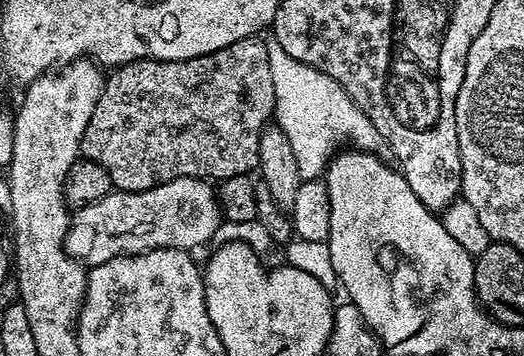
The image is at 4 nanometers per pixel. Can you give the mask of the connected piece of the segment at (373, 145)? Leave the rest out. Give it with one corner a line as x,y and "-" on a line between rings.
274,41
267,43
267,52
275,90
274,114
279,128
293,147
297,169
304,180
314,180
326,168
336,154
338,143
350,145
357,151
379,153
384,150
383,138
373,121
365,117
362,109
352,101
349,93
345,93
345,89
341,89
341,85
337,85
337,81
333,81
333,77
289,57
289,53

